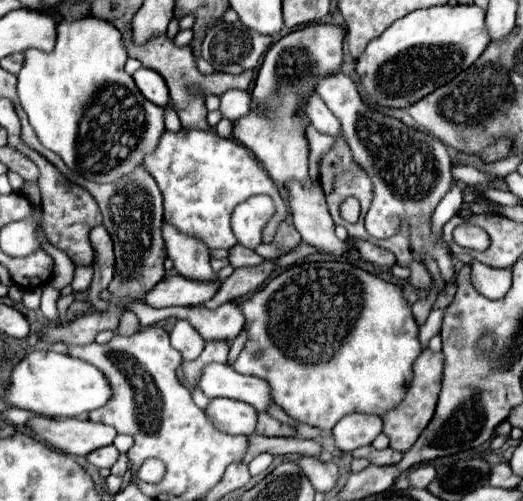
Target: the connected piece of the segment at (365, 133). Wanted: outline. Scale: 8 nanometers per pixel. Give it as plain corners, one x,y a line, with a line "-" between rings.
342,72
320,76
320,80
316,80
316,92
330,108
330,112
340,120
354,162
362,170
366,170
374,182
374,202
366,214
368,234
374,238
390,238
398,232
400,220
408,220
412,250
416,254
430,252
438,262
442,280
446,284
456,284
448,246
442,240
434,244
430,234
430,214
434,212
442,196
450,190
450,184
454,180
450,174
452,164
446,146
426,132
412,130
396,118
370,110
362,102
356,82
352,82

